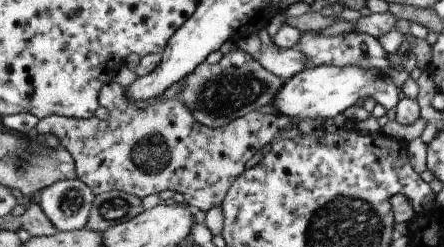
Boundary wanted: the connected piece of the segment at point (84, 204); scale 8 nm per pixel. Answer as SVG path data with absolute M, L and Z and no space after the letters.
M81 180L55 182L40 192L38 204L57 231L85 229L95 195Z

